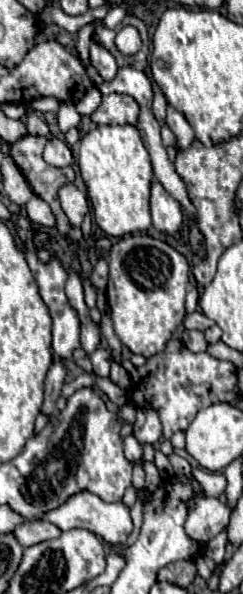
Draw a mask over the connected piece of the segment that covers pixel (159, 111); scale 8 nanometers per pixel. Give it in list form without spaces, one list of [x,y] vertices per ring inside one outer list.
[[[154,84],[154,104],[152,104],[152,110],[154,110],[154,116],[158,118],[158,122],[162,124],[164,118],[166,118],[166,98],[162,94],[162,90]]]

